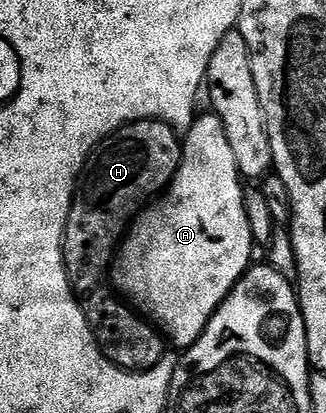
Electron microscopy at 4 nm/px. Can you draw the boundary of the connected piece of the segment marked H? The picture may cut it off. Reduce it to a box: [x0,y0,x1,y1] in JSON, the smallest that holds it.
[63,120,182,372]

